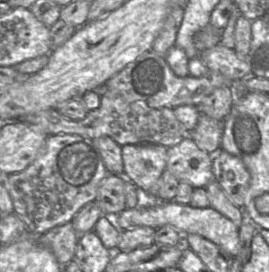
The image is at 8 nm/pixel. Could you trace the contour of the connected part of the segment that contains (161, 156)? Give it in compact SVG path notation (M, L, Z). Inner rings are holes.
M159 144L124 145L124 177L137 187L158 197L160 178L166 170L168 148Z

